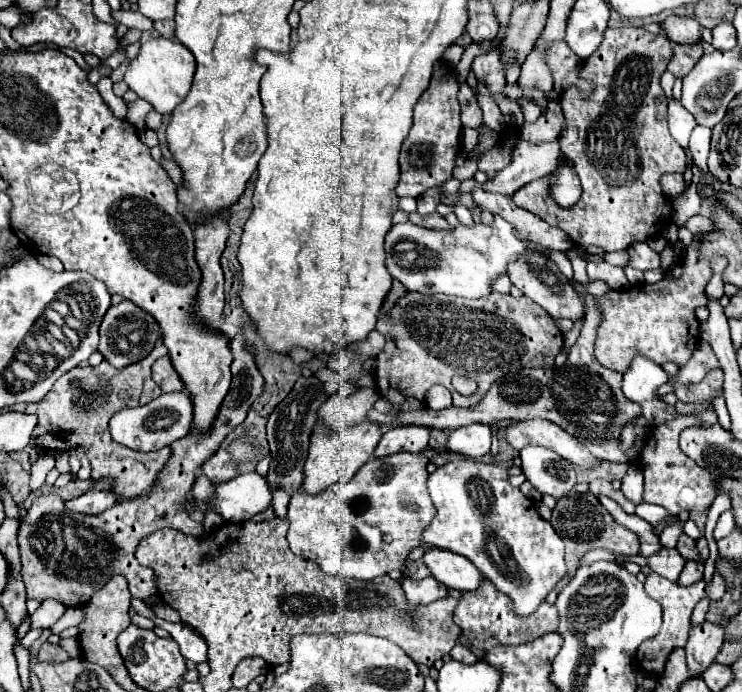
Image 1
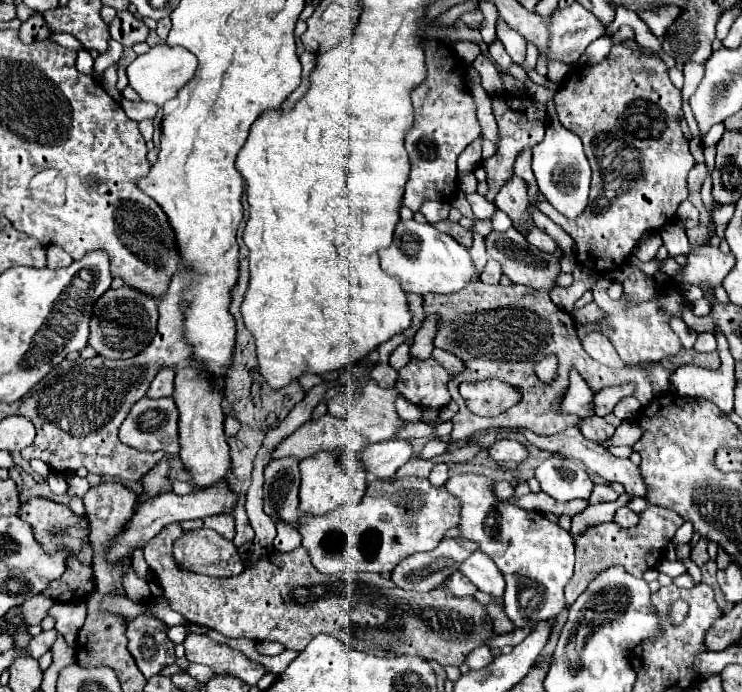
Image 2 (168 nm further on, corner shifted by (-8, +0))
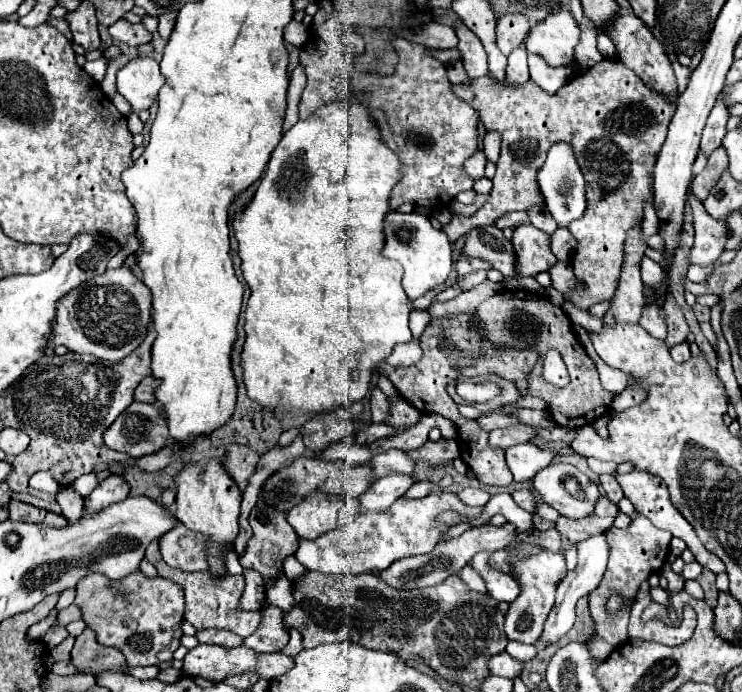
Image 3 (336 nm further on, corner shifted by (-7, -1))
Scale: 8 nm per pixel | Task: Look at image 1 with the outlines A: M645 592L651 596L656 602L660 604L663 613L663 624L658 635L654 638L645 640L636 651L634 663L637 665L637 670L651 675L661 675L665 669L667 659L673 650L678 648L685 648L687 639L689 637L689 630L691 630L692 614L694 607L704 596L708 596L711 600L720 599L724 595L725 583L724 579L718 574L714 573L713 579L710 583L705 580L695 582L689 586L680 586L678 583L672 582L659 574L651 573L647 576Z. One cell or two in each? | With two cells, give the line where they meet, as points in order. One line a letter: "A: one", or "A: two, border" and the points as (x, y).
A: one

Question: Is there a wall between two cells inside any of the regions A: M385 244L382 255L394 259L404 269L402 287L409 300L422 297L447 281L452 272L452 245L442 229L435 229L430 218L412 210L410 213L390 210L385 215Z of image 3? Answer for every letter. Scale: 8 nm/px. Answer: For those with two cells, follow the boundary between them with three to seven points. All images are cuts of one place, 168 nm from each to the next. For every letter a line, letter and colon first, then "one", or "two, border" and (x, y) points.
A: one

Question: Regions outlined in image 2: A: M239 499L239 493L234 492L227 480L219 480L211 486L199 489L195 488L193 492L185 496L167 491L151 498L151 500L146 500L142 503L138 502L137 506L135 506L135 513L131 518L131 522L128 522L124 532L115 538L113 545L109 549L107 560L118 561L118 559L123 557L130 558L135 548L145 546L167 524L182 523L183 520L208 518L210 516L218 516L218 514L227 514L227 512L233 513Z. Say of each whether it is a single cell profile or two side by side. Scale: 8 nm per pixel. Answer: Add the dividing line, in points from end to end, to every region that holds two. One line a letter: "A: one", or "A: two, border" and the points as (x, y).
A: one

